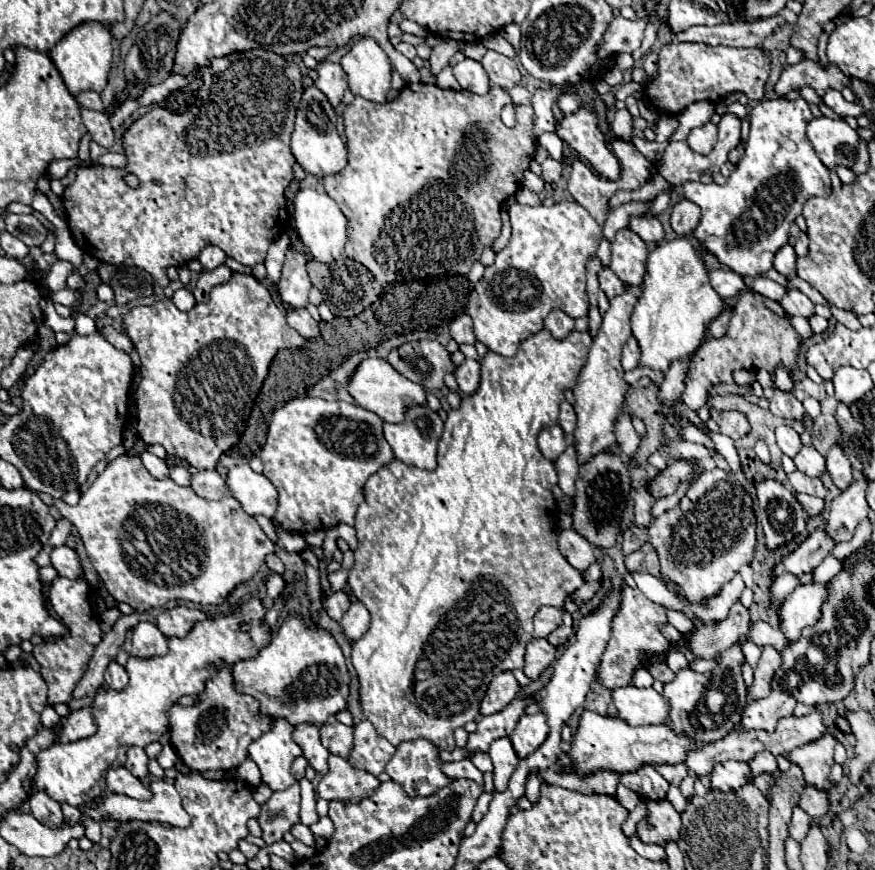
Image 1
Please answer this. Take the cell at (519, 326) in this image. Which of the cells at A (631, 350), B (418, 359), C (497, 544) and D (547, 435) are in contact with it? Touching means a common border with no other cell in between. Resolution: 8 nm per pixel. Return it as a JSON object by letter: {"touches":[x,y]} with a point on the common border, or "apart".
{"A":"apart","B":"apart","C":{"touches":[517,346]},"D":"apart"}

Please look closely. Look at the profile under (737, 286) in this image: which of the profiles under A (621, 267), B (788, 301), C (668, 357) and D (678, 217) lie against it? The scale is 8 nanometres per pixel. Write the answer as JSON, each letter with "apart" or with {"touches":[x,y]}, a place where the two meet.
{"A":"apart","B":"apart","C":{"touches":[712,287]},"D":"apart"}

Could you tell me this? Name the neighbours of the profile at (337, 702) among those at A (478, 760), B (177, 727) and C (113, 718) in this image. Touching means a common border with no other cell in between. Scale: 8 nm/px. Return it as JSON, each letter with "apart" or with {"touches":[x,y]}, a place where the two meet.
{"A":"apart","B":{"touches":[250,696]},"C":{"touches":[257,652]}}

